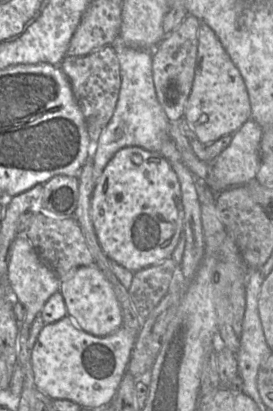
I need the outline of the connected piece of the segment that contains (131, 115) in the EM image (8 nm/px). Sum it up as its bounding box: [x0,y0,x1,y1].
[93,35,170,186]

